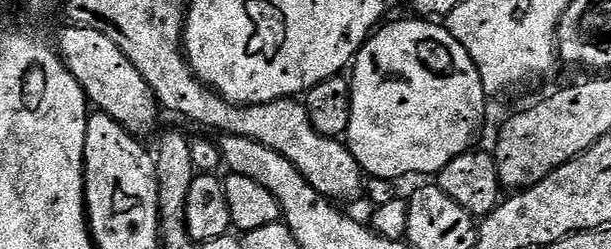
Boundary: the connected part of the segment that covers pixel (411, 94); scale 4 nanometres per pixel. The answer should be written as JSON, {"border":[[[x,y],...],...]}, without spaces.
{"border":[[[409,18],[379,26],[358,50],[352,64],[354,75],[349,76],[352,117],[345,142],[367,176],[395,181],[401,181],[405,175],[437,176],[448,161],[471,150],[473,143],[470,142],[477,137],[486,119],[488,102],[480,73],[472,57],[468,57],[468,49],[464,49],[441,22]]]}

